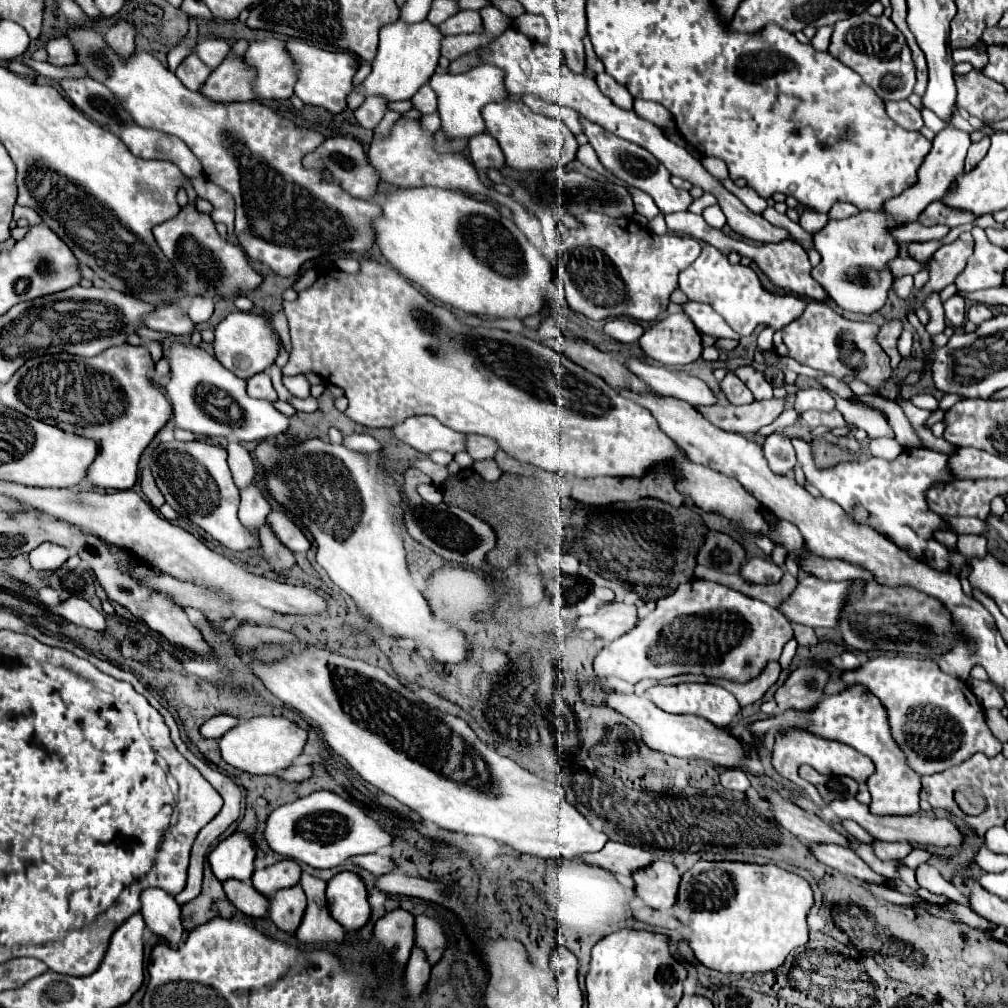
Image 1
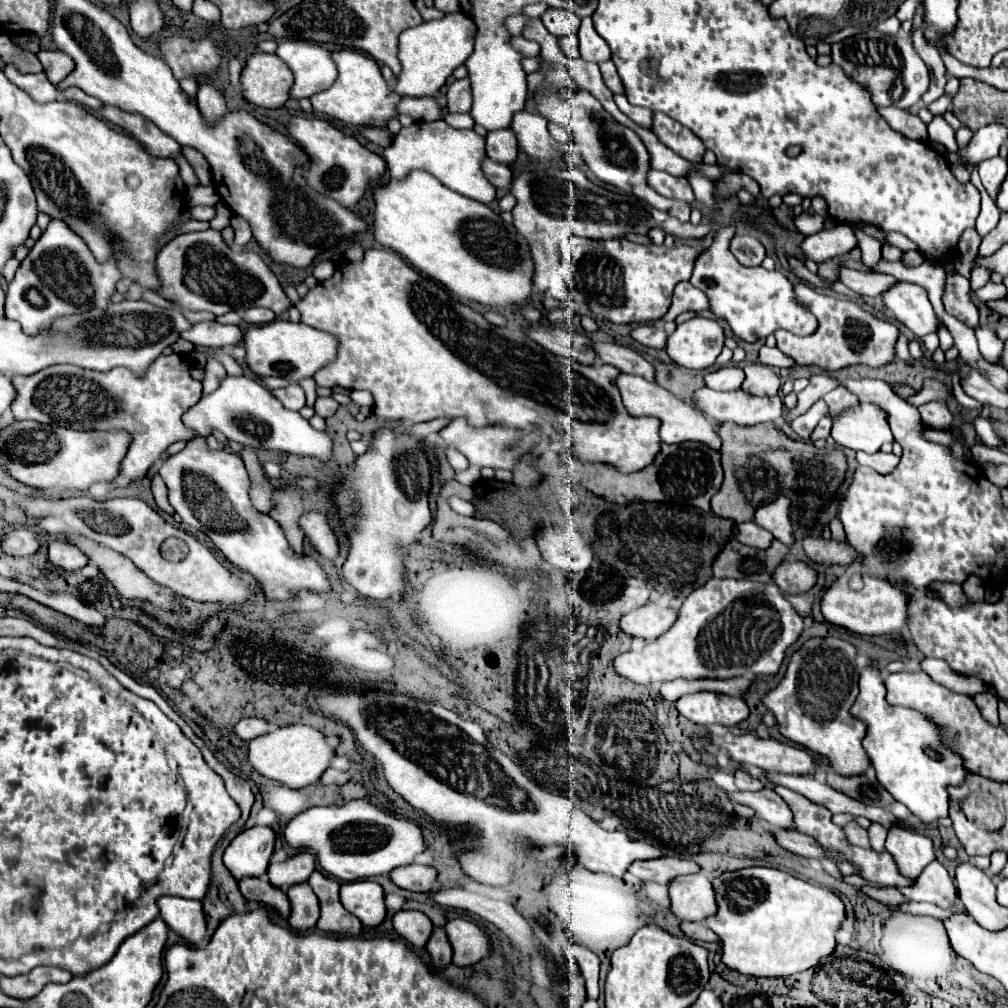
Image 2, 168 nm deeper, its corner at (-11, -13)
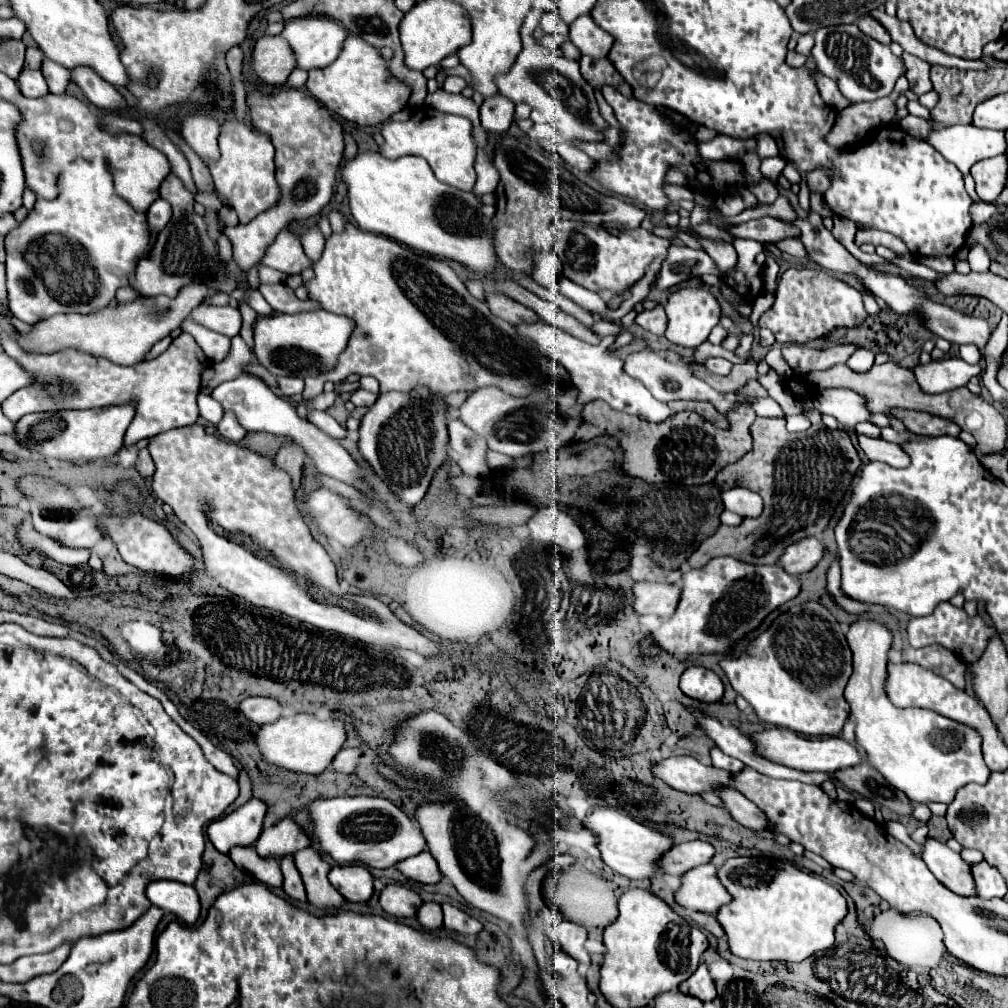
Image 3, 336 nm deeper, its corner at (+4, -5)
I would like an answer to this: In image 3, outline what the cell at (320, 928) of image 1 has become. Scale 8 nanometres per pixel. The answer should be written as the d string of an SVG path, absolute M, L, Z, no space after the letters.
M303 848L295 856L295 864L303 876L307 898L317 908L337 908L343 904L343 896L331 886L327 874L331 870L329 862L321 858L315 848Z

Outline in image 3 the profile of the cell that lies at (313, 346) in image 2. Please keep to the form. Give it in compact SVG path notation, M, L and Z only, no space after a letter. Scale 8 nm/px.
M315 310L299 314L273 314L255 322L255 354L275 376L319 376L335 368L339 354L353 334L353 320L341 314Z

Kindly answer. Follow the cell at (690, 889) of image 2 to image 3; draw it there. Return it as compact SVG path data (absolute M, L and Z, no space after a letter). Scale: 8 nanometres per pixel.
M715 864L689 870L683 876L683 884L677 890L675 898L681 906L705 914L715 914L723 904L729 904L733 900L727 888L719 882Z

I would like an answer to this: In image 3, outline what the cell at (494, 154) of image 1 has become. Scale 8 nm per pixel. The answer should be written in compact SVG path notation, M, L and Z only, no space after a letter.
M495 94L481 104L481 126L491 134L503 134L513 122L515 102L503 94Z

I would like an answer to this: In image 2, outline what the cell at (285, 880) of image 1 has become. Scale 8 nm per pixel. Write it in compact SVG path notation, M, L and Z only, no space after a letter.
M300 852L292 858L288 858L286 862L276 862L268 866L268 880L274 888L290 888L294 884L304 884L308 882L310 874L314 872L316 864L314 864L314 856L308 852Z

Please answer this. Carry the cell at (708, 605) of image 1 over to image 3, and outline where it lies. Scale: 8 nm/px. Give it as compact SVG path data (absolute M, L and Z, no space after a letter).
M721 556L713 558L699 570L689 570L683 576L681 588L683 594L677 612L651 634L649 642L643 642L643 654L647 654L647 646L653 642L675 656L729 654L731 644L735 644L747 632L755 630L771 610L799 594L801 580L787 574L779 564L759 566L745 564L731 556Z

